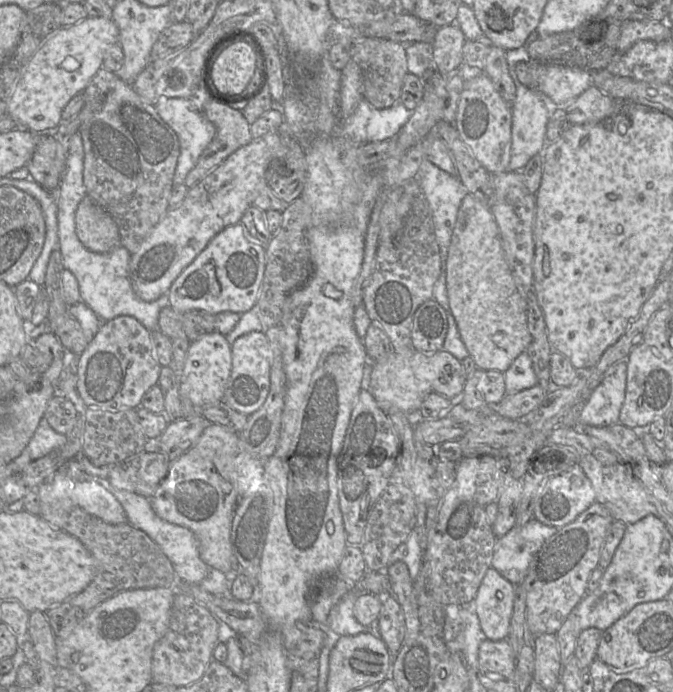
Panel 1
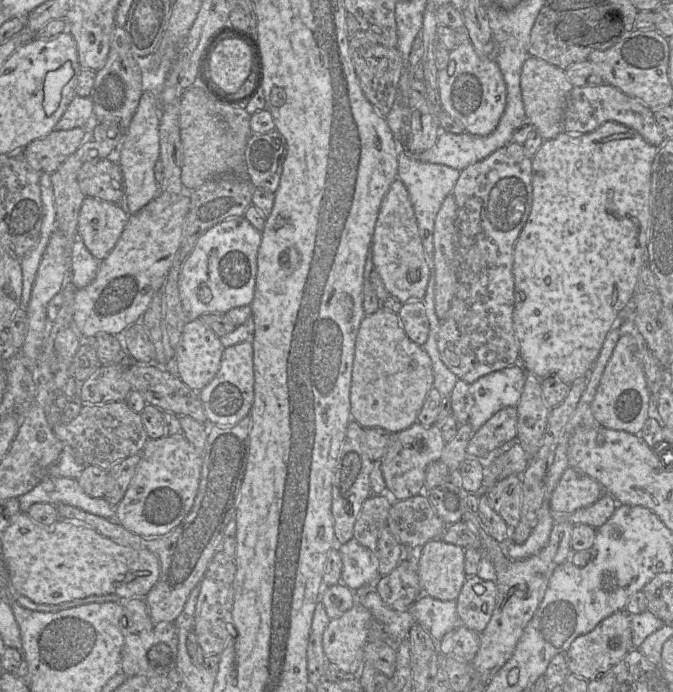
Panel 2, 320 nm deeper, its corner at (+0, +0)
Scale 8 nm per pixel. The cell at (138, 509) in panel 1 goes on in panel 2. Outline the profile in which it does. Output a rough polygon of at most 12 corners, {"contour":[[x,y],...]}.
{"contour":[[46,475],[18,497],[36,502],[68,504],[115,520],[115,508],[84,492],[75,478]]}

